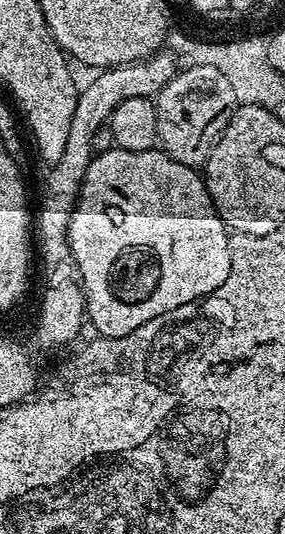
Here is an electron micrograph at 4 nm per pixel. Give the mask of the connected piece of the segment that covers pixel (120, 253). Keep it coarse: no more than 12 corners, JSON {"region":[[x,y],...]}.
{"region":[[95,156],[68,239],[95,334],[214,293],[230,233],[203,174]]}

